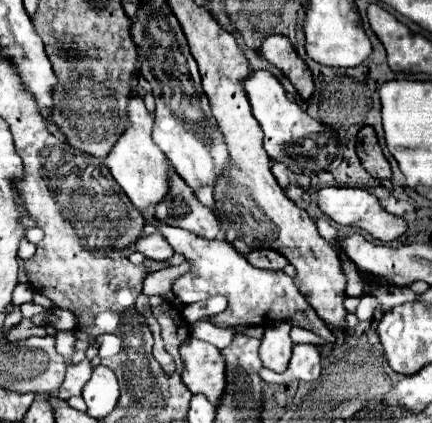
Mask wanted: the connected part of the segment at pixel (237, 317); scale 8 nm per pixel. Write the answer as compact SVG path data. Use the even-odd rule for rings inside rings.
M154 216L150 222L156 226L156 230L166 238L166 242L172 246L176 254L182 254L184 260L190 262L190 270L176 278L172 282L172 292L184 302L198 302L206 300L210 296L222 294L228 298L228 308L214 316L216 322L228 324L228 326L242 326L242 324L256 324L256 326L268 326L274 322L294 322L296 326L302 326L306 330L316 332L324 340L328 340L328 346L320 346L322 356L328 356L334 348L334 334L332 330L318 318L318 314L310 308L310 304L302 298L300 290L294 286L294 280L286 276L282 270L260 270L254 268L242 254L238 254L226 240L206 240L198 238L188 230L168 226Z

